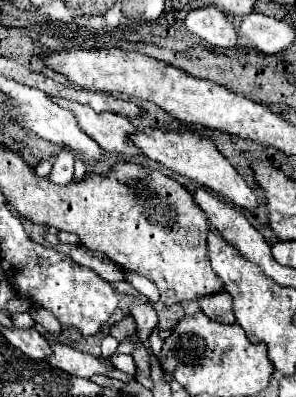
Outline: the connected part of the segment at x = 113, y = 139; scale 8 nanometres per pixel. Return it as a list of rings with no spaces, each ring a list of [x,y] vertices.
[[[57,99],[57,101],[63,107],[69,107],[73,115],[77,115],[77,121],[81,123],[83,131],[89,131],[89,135],[93,135],[93,139],[97,139],[97,143],[101,143],[105,151],[127,157],[141,155],[141,151],[129,139],[137,131],[137,127],[127,117],[115,113],[95,113],[87,105],[79,105],[75,101],[65,101],[65,99]]]

